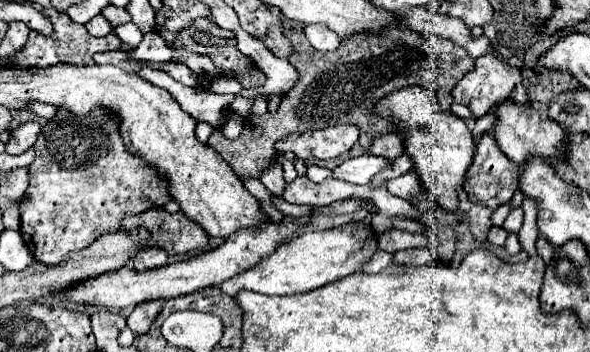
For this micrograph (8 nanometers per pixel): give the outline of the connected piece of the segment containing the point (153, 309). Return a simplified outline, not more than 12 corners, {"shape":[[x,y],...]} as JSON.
{"shape":[[163,301],[139,303],[127,317],[137,335],[147,333]]}

